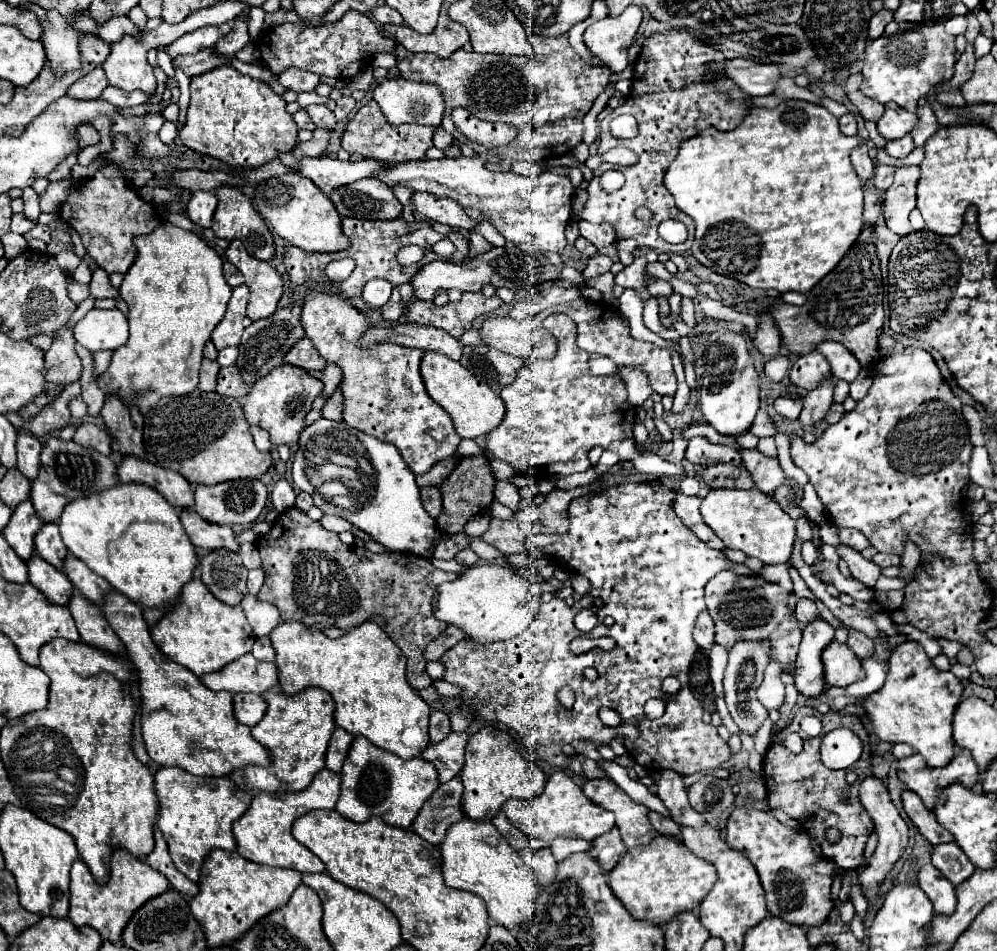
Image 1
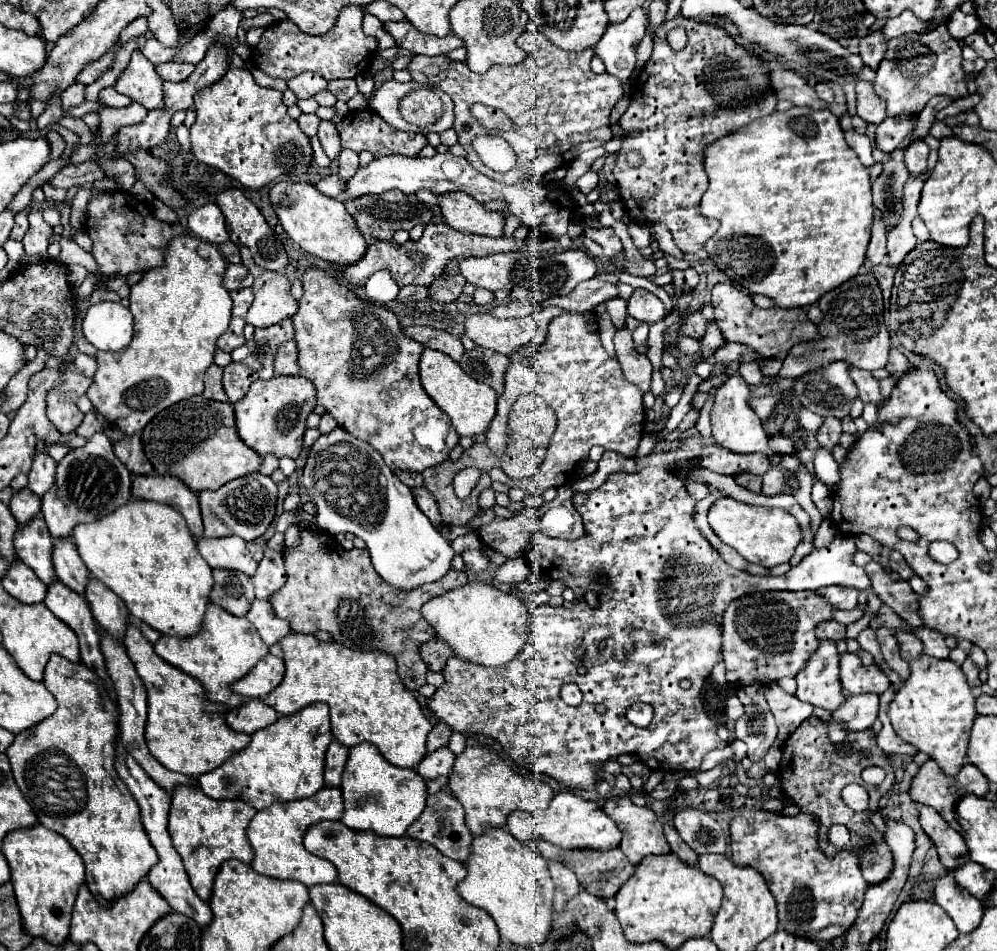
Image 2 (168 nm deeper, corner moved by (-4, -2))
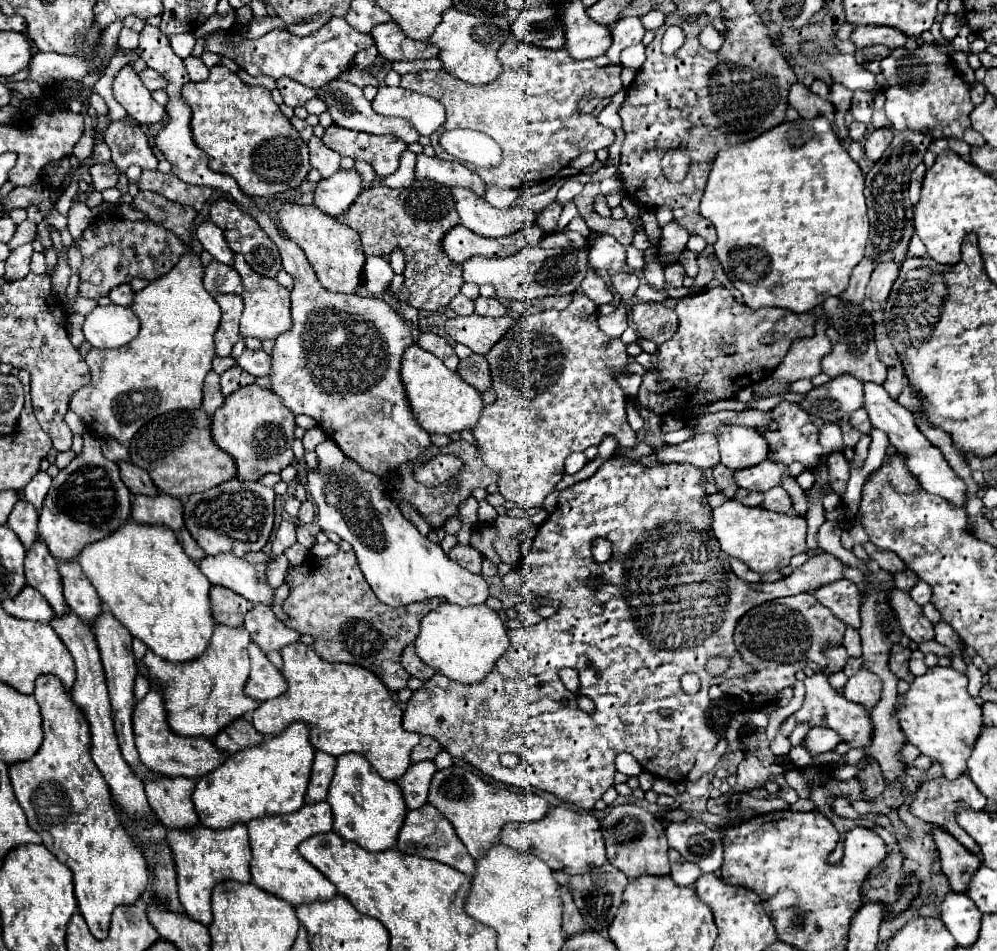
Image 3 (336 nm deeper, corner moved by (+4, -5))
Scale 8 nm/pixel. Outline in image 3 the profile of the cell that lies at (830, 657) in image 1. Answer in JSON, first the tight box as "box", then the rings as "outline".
{"box":[844,668,880,712],"outline":[[[860,668],[854,676],[848,678],[844,686],[844,696],[846,700],[864,706],[870,712],[880,698],[880,688],[880,678],[874,676],[870,670]]]}

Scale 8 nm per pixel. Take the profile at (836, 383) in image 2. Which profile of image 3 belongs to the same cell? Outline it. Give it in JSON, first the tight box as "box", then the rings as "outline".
{"box":[798,374,862,422],"outline":[[[840,374],[806,392],[798,406],[824,422],[840,422],[862,408],[862,382],[850,374]]]}

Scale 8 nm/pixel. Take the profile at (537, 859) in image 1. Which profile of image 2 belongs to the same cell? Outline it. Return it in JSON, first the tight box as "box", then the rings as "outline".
{"box":[548,861,580,911],"outline":[[[548,861],[548,869],[550,869],[550,875],[552,875],[554,883],[556,883],[554,911],[564,911],[566,901],[580,893],[580,883],[578,883],[578,879],[576,879],[574,871],[570,871],[568,867],[564,867],[562,863]]]}

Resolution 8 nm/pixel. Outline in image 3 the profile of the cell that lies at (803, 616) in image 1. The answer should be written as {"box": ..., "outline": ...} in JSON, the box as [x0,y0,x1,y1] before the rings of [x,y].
{"box":[824,644,848,674],"outline":[[[828,644],[828,646],[824,646],[824,656],[828,660],[826,672],[832,674],[832,672],[844,668],[846,658],[848,658],[848,652],[846,652],[846,648],[842,644]]]}

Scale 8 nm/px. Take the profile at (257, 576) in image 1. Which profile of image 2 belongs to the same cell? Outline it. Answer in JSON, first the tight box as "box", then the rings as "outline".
{"box":[252,545,286,599],"outline":[[[264,545],[264,559],[258,565],[256,575],[252,577],[256,599],[268,599],[274,591],[278,591],[286,583],[284,557]]]}

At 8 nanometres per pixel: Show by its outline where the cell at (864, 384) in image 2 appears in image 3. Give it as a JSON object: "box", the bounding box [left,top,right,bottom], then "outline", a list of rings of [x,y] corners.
{"box":[862,382,966,506],"outline":[[[864,382],[864,406],[862,406],[868,416],[870,416],[870,422],[880,428],[882,432],[888,434],[890,438],[890,444],[906,456],[906,464],[910,468],[910,472],[918,478],[920,486],[930,492],[930,494],[936,494],[936,496],[942,496],[946,498],[948,502],[952,504],[958,504],[958,506],[964,506],[966,504],[966,484],[954,474],[954,470],[948,466],[948,462],[944,460],[942,452],[932,446],[924,436],[922,432],[918,430],[918,426],[914,424],[914,416],[910,410],[906,410],[904,406],[900,406],[894,398],[890,398],[890,394],[880,386],[880,384],[874,384],[874,382]]]}

